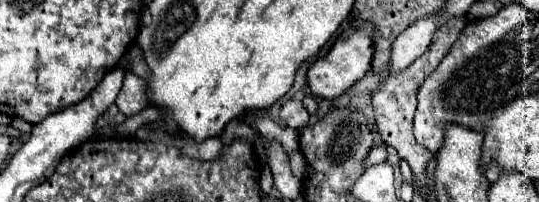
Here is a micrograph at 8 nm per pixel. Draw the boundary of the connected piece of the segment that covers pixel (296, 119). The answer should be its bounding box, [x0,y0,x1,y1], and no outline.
[280,99,310,129]

